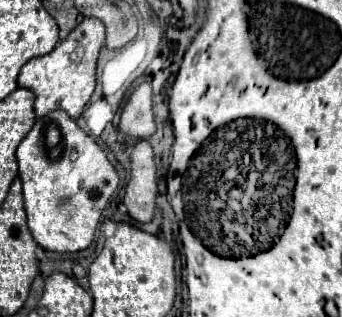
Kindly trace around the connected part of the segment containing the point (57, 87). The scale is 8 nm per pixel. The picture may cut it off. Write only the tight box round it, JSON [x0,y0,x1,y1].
[18,17,104,119]

